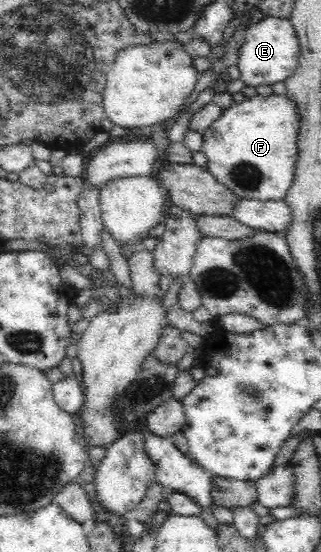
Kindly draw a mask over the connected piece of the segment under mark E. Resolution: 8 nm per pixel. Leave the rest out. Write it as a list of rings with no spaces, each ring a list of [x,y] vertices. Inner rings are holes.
[[[266,16],[245,34],[239,50],[238,79],[245,86],[256,86],[284,82],[297,70],[300,62],[300,43],[294,25],[287,18]]]

